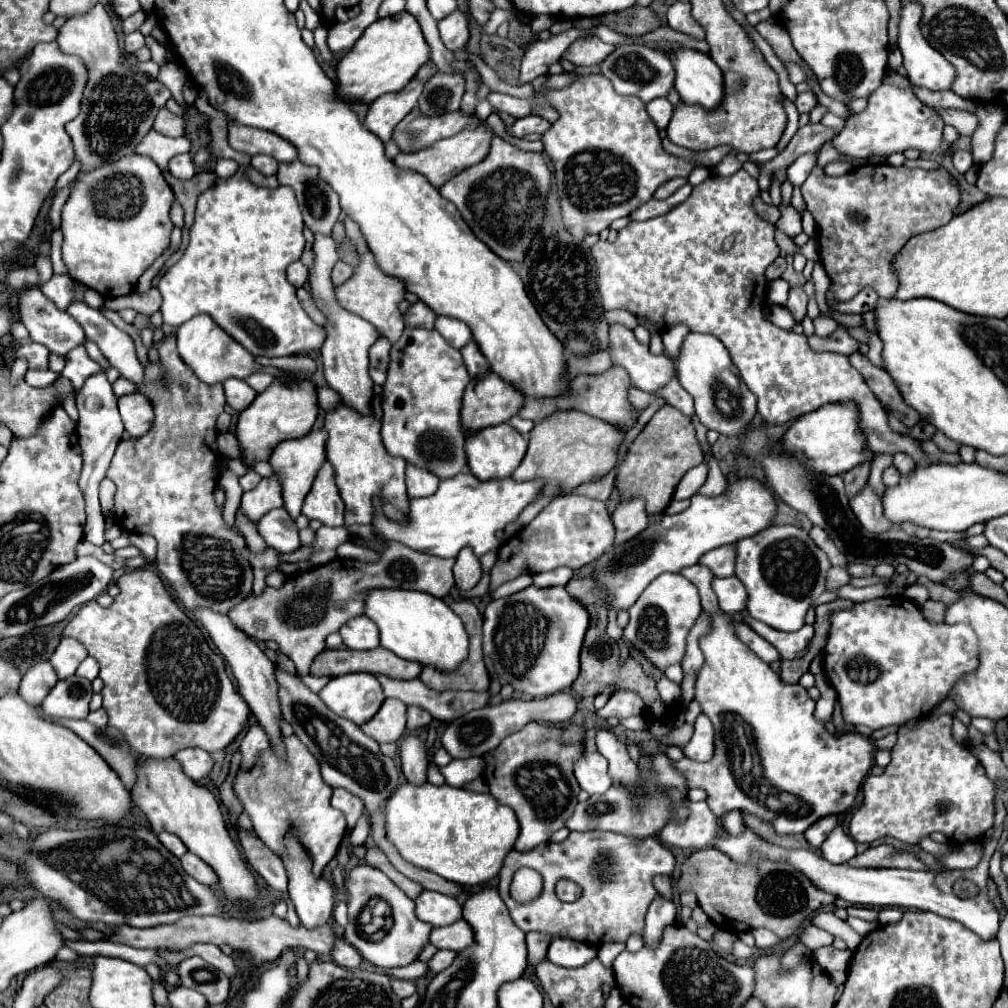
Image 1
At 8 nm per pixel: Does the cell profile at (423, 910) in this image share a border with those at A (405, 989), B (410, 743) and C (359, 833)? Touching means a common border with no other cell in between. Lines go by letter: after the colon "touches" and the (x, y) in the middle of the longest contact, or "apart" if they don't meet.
A: apart
B: apart
C: apart

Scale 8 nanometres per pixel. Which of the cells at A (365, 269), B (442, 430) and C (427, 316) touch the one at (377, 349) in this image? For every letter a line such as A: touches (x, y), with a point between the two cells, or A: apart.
A: touches (386, 338)
B: touches (387, 363)
C: apart

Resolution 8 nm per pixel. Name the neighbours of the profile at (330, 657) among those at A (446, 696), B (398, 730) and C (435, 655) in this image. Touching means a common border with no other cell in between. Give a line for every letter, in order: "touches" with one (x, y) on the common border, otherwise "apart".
A: touches (396, 679)
B: apart
C: touches (401, 657)

